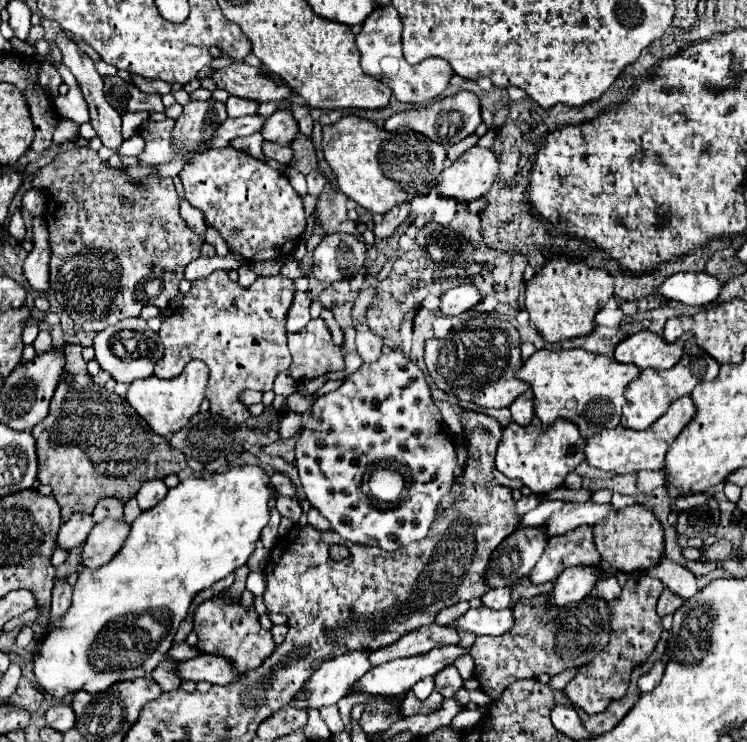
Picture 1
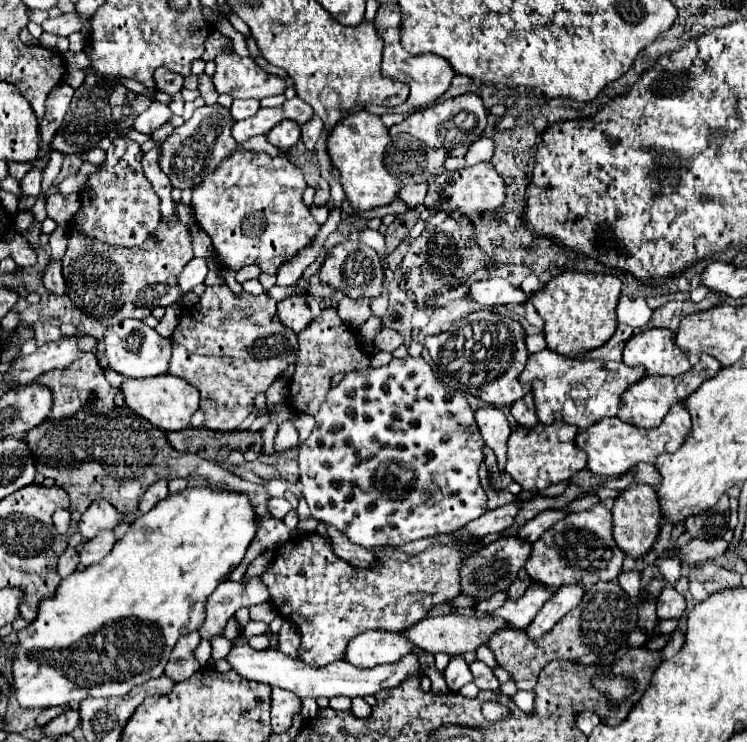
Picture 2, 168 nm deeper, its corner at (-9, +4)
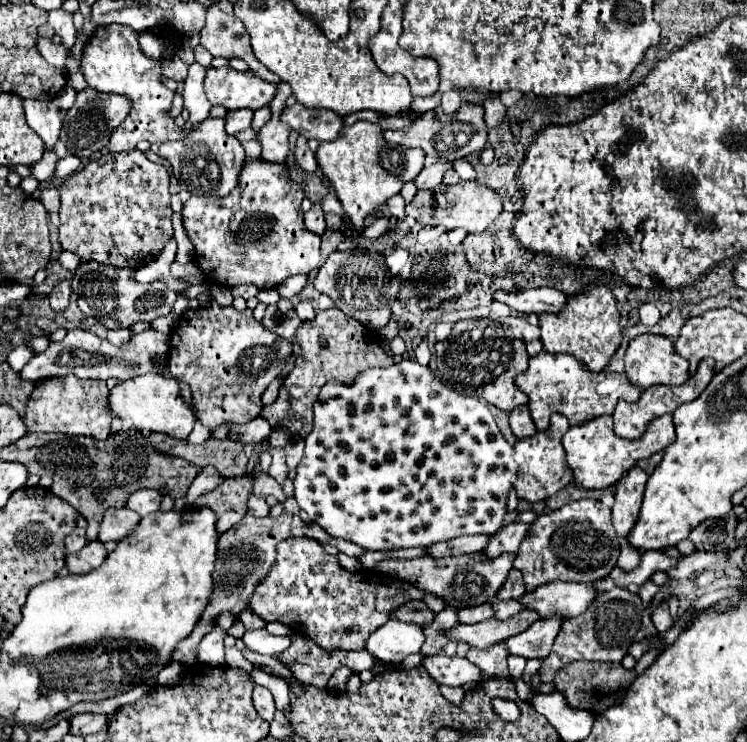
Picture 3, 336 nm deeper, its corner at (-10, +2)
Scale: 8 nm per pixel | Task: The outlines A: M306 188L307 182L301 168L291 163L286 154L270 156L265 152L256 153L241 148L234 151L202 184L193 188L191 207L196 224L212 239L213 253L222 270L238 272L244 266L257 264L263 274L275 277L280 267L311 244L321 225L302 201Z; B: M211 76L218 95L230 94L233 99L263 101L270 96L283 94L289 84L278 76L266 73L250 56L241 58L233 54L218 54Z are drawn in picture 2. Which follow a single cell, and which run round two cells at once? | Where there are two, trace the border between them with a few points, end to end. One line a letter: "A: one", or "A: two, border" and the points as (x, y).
A: one
B: one

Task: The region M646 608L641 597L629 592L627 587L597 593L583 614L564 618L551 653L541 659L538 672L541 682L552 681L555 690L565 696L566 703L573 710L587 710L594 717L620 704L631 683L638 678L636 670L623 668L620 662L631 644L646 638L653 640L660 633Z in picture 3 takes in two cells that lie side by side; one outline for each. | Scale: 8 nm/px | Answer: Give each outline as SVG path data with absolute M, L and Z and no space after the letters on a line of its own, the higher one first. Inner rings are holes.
M614 587L612 590L597 593L597 597L591 601L591 605L583 614L564 618L551 647L551 653L541 659L538 672L541 682L553 681L559 669L579 660L620 663L631 644L646 638L655 639L660 632L653 625L646 608L641 597L629 592L627 587Z
M579 660L559 669L552 683L555 685L555 690L565 696L566 703L573 710L587 710L597 717L611 706L620 704L636 678L638 678L636 670L623 668L620 663Z

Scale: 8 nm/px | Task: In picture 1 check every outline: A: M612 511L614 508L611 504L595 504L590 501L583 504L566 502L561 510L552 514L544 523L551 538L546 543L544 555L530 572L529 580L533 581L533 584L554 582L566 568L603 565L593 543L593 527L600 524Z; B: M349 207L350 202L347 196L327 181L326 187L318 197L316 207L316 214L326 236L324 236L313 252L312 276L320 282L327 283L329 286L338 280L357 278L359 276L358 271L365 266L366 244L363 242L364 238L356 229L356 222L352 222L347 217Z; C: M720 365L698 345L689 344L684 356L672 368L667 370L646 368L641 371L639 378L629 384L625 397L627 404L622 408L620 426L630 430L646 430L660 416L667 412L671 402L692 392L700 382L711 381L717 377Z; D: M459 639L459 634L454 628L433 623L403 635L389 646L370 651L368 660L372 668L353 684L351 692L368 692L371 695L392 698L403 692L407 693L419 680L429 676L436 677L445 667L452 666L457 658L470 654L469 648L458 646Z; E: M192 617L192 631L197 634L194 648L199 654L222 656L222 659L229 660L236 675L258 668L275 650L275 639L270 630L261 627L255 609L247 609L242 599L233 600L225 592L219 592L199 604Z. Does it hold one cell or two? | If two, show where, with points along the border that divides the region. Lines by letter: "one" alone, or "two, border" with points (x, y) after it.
A: two, border (592, 527), (583, 524), (564, 533), (554, 535), (551, 538)
B: two, border (326, 235), (334, 231), (343, 231), (352, 233), (362, 242)
C: one
D: two, border (457, 645), (440, 645), (424, 653), (392, 659), (372, 667)
E: one

